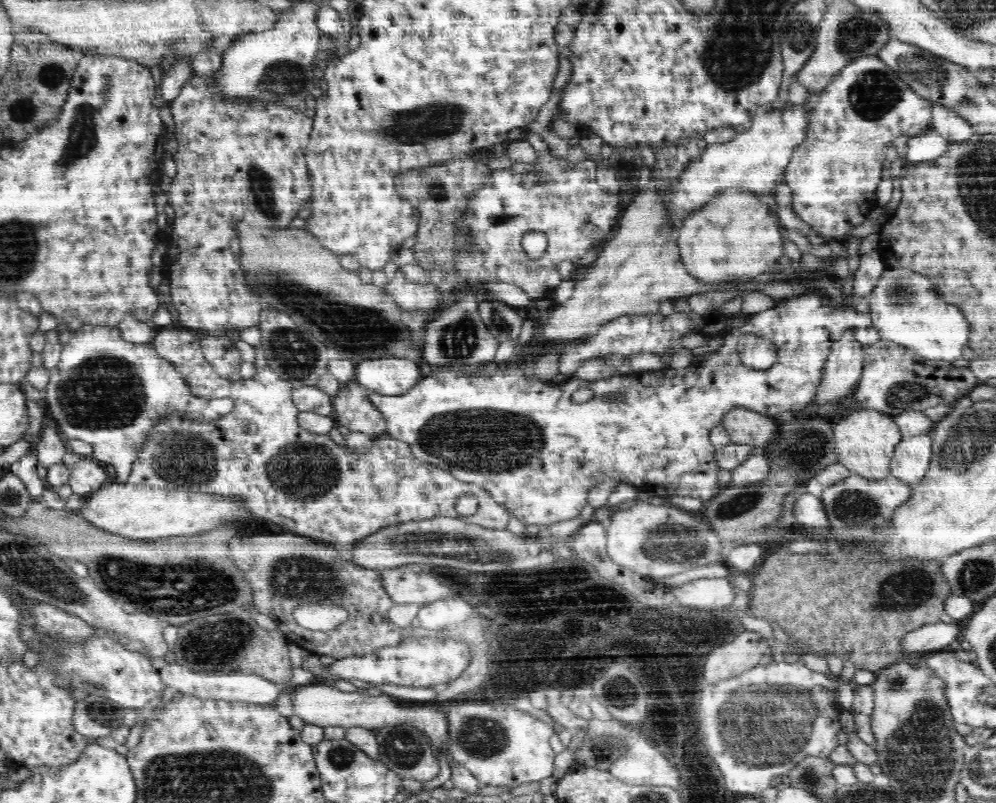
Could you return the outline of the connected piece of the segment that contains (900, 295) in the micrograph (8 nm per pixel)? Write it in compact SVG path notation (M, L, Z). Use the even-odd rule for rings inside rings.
M884 270L876 288L868 296L870 326L882 340L916 350L928 360L956 360L968 340L968 324L956 306L938 300L930 280L912 270ZM928 352L928 354L926 354Z

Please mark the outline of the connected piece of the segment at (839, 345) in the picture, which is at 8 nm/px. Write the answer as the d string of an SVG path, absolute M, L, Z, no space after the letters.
M854 328L847 329L838 342L832 344L832 350L821 374L813 406L820 408L824 404L834 404L837 399L846 397L855 391L860 380L864 345L855 340Z

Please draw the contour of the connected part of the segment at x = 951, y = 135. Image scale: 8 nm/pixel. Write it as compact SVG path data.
M932 103L931 126L951 142L966 142L976 134L974 127L966 119L952 109L936 103Z

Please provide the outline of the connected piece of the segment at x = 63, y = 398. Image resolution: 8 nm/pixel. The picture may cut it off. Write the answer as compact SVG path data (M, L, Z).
M83 325L73 332L62 347L61 357L45 389L44 406L49 420L57 426L66 439L83 440L93 446L93 456L100 464L114 466L116 476L113 482L127 482L131 473L138 448L145 443L147 432L162 417L184 414L191 421L208 424L228 414L234 408L234 402L228 398L196 398L190 393L190 387L184 383L181 374L171 362L158 356L151 343L134 344L121 337L120 329L110 326Z

